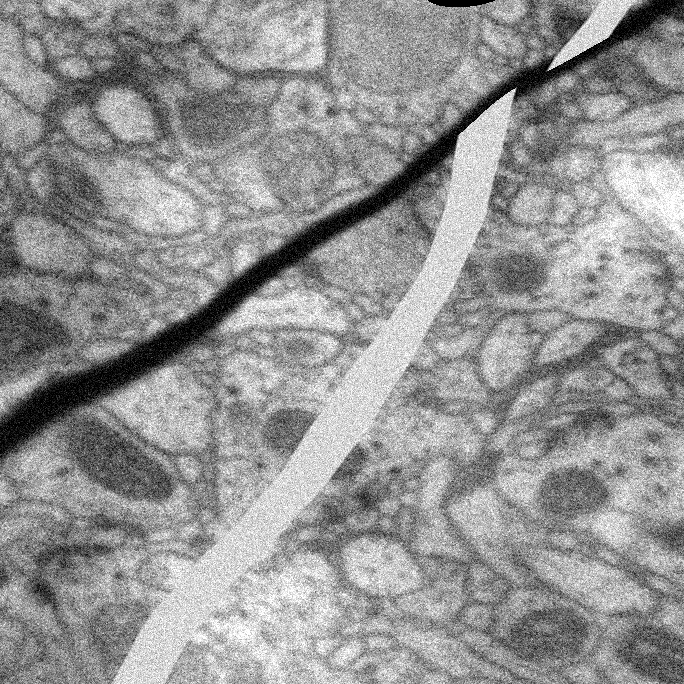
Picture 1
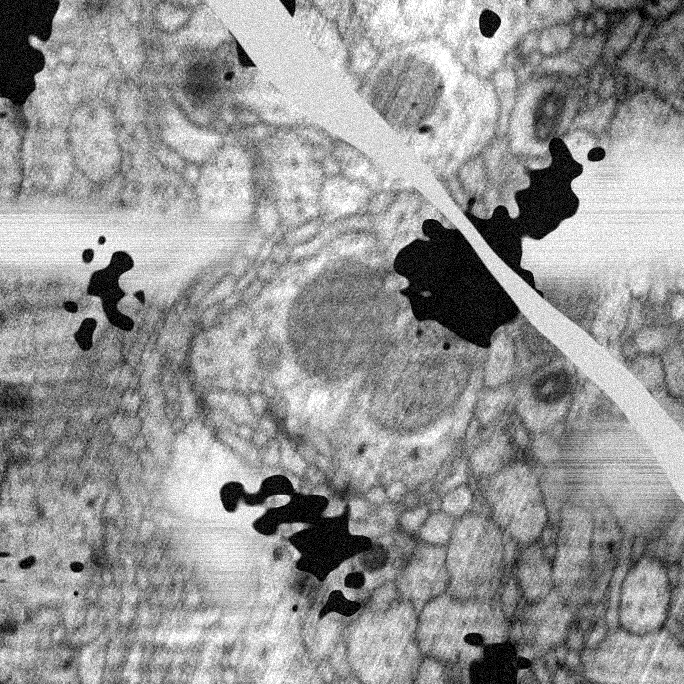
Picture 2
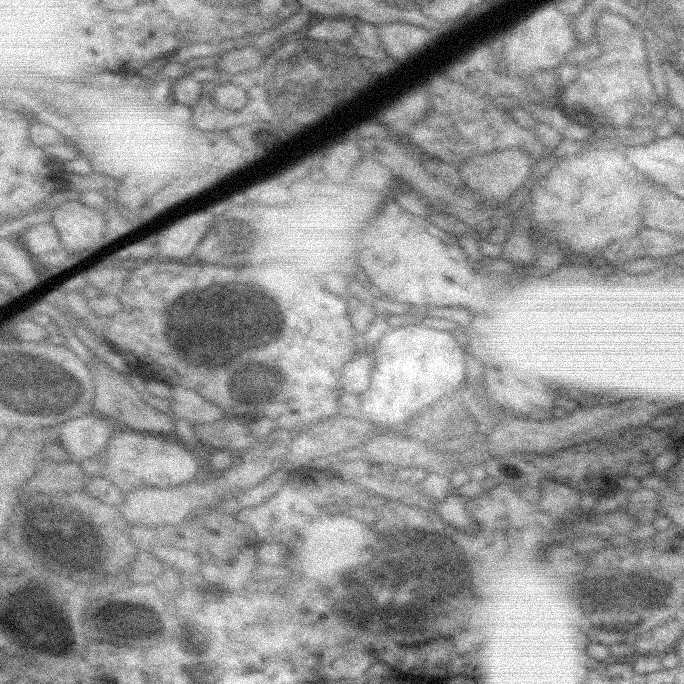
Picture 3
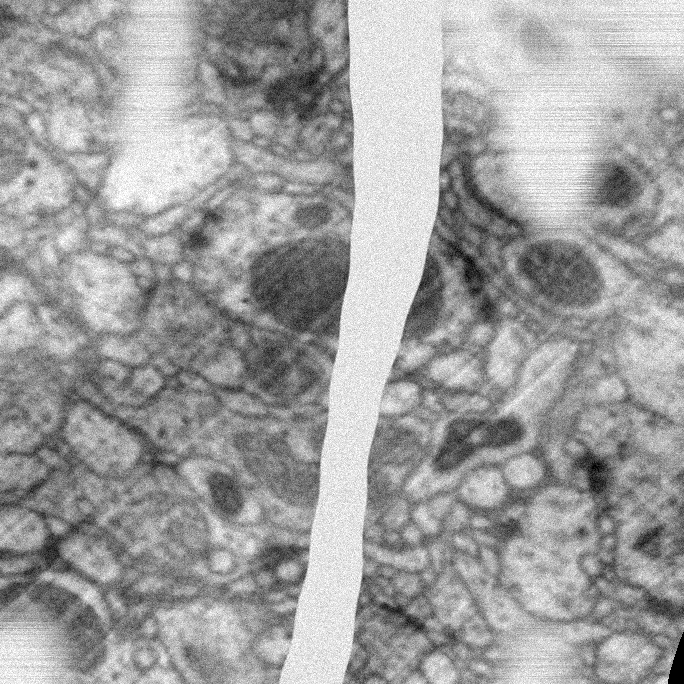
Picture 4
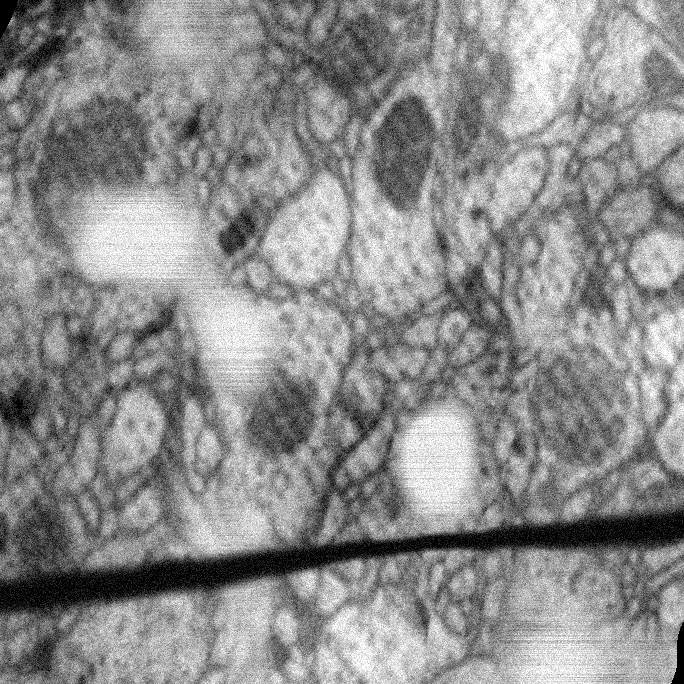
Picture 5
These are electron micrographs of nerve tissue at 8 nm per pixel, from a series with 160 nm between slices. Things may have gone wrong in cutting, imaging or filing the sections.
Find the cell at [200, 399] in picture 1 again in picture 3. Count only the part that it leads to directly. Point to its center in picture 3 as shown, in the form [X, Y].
[413, 366]

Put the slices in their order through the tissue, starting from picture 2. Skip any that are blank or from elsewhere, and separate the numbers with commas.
2, 4, 3, 5, 1

